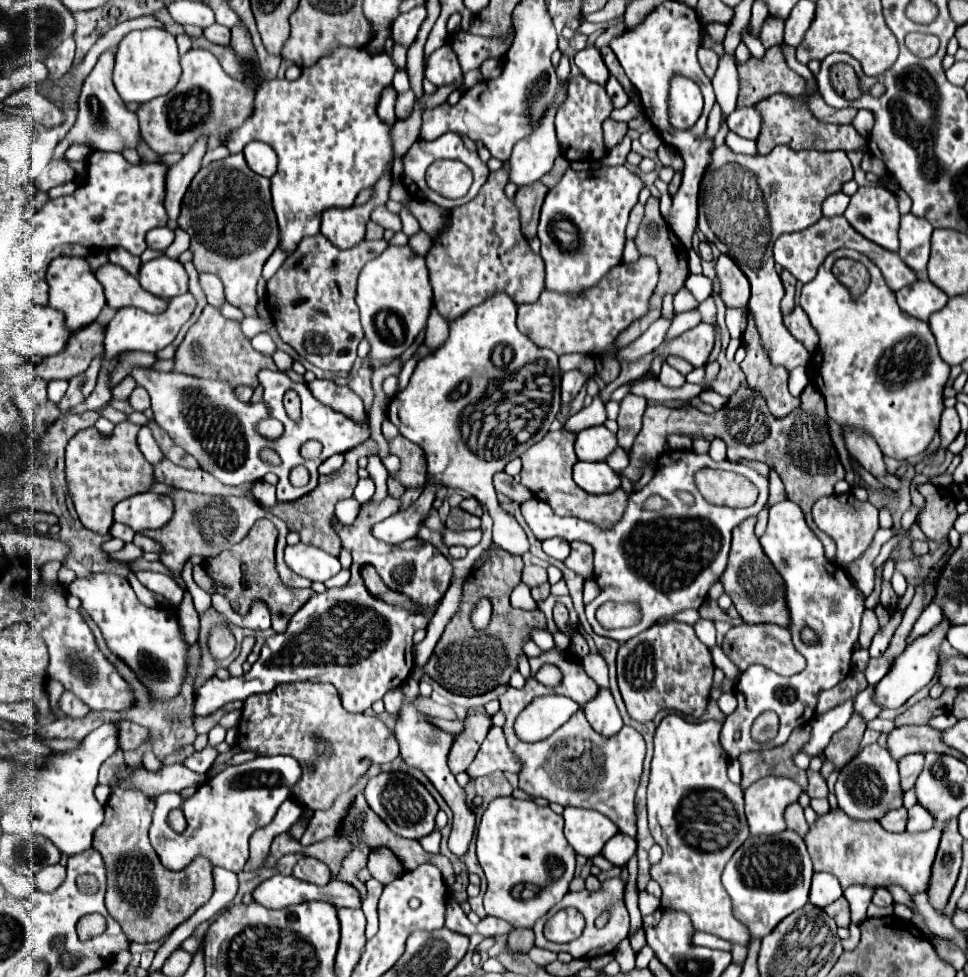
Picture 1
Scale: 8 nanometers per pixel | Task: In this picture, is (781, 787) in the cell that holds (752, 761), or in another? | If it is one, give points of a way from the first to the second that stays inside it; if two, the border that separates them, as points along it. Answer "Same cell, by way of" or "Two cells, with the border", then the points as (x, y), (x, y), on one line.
Two cells, with the border (743, 791), (754, 784), (754, 782), (771, 775), (790, 777), (804, 790)

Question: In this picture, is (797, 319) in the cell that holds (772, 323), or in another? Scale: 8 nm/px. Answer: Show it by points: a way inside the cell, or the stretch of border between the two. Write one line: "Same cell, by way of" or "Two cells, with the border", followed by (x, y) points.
Two cells, with the border (783, 317), (784, 326), (790, 331), (790, 334), (812, 354)

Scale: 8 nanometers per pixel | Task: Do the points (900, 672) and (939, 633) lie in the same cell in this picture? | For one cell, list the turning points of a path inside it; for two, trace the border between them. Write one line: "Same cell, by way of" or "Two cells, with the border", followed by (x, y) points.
Same cell, by way of (922, 656)

